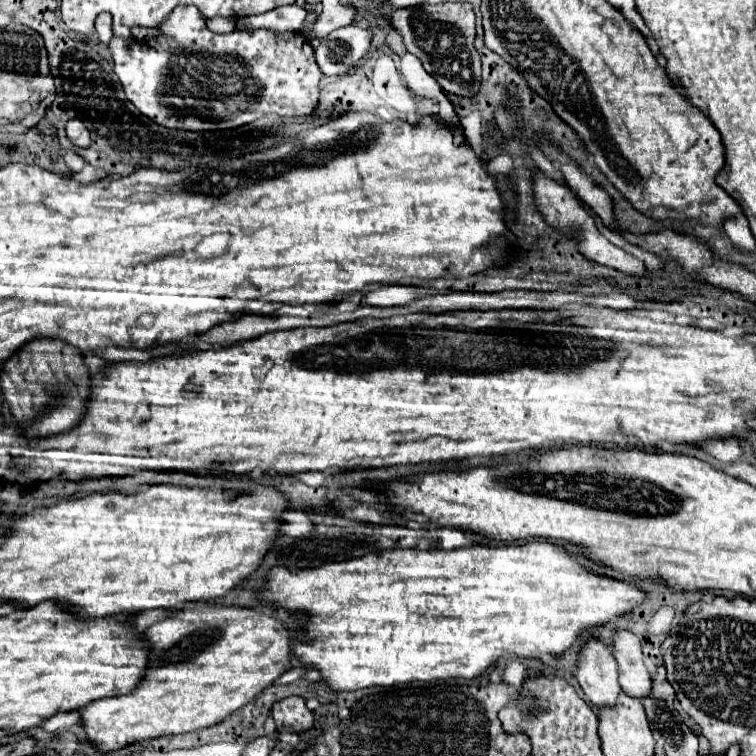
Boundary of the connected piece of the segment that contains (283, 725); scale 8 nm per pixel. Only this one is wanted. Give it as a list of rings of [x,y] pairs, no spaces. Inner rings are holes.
[[[291,696],[273,704],[271,716],[277,724],[277,732],[301,734],[313,724],[313,714],[307,710],[305,700],[299,696]]]

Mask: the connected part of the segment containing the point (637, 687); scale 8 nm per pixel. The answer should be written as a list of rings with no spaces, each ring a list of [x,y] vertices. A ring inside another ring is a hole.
[[[617,630],[613,634],[613,648],[611,648],[617,664],[619,664],[619,680],[621,688],[633,696],[643,698],[651,692],[651,678],[643,664],[641,642],[629,630]]]

